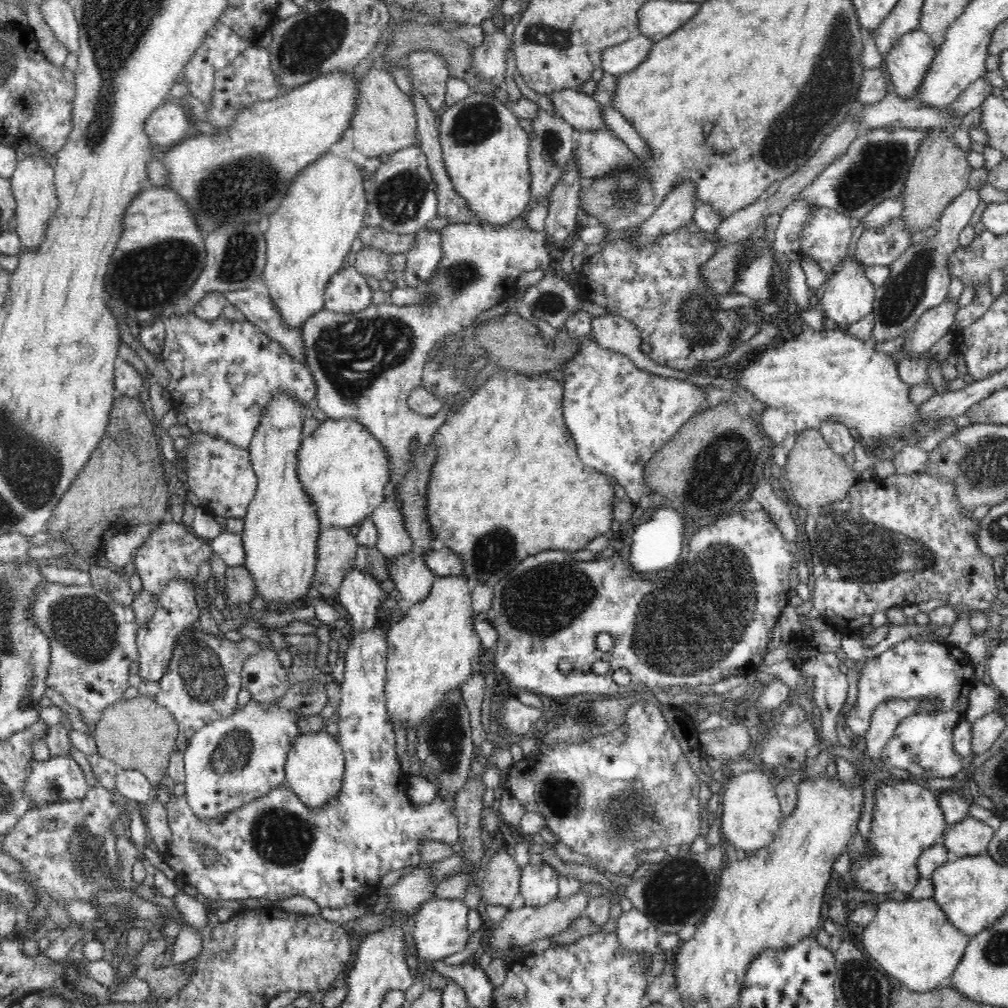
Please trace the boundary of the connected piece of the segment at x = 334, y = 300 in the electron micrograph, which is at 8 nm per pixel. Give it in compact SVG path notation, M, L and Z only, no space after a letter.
M342 266L331 276L325 290L324 309L354 314L360 312L372 302L372 290L366 284L366 278L354 266Z

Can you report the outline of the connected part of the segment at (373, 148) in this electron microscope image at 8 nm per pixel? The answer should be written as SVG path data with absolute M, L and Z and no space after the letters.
M372 66L357 80L354 116L344 135L329 149L329 153L354 162L356 167L362 167L369 157L378 157L380 154L391 156L416 144L415 105L406 96L386 70L377 70Z

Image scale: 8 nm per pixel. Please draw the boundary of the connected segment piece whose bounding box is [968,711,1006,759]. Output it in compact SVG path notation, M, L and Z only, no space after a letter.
M992 711L972 723L972 752L969 758L984 754L998 740L1006 721L998 711Z

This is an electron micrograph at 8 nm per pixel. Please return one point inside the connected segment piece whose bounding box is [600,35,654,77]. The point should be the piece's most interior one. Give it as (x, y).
(623, 58)

